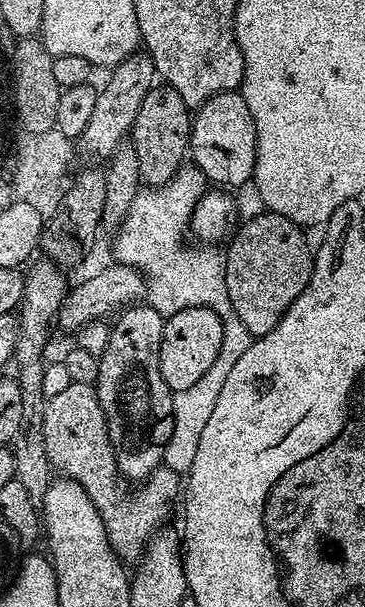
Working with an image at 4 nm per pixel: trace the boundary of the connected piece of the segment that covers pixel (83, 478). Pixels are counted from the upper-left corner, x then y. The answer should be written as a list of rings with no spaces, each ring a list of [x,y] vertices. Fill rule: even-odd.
[[[72,381],[60,395],[48,398],[45,403],[45,414],[43,415],[43,443],[47,443],[47,459],[49,464],[60,476],[70,477],[95,503],[95,507],[101,513],[105,524],[105,530],[109,536],[111,547],[118,557],[126,563],[140,561],[145,546],[150,539],[166,524],[169,517],[169,508],[177,497],[177,488],[182,488],[182,478],[167,468],[160,468],[154,471],[150,477],[136,487],[126,487],[124,484],[117,485],[119,474],[117,472],[117,460],[111,447],[111,439],[107,431],[107,419],[103,415],[103,407],[99,405],[99,395],[96,388],[87,383],[75,383]]]

